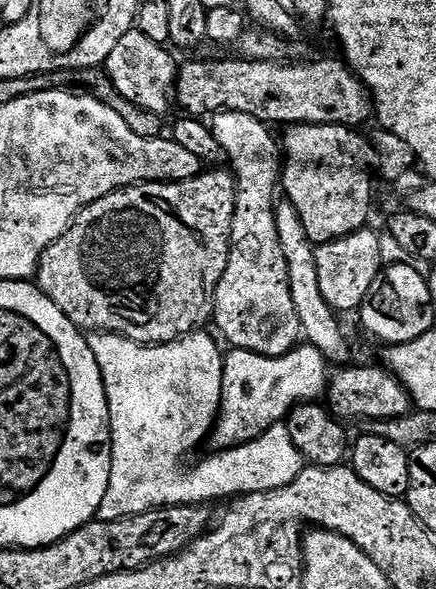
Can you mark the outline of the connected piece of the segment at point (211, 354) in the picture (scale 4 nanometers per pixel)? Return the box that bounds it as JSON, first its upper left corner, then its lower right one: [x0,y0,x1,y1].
[89,329,225,523]

